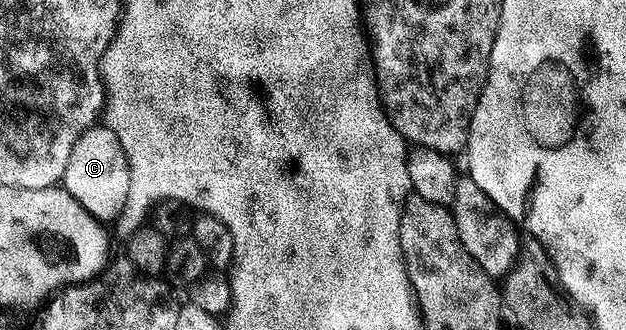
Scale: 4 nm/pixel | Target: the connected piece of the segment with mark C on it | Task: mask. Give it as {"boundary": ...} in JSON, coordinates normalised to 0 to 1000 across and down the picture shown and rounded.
{"boundary":[[[169,382],[141,385],[118,427],[118,452],[112,452],[112,488],[105,488],[105,524],[99,564],[137,633],[150,661],[161,670],[182,670],[188,645],[195,645],[195,621],[201,621],[201,597],[208,585],[208,500],[201,464],[195,452],[195,427],[182,415],[182,403]]]}

